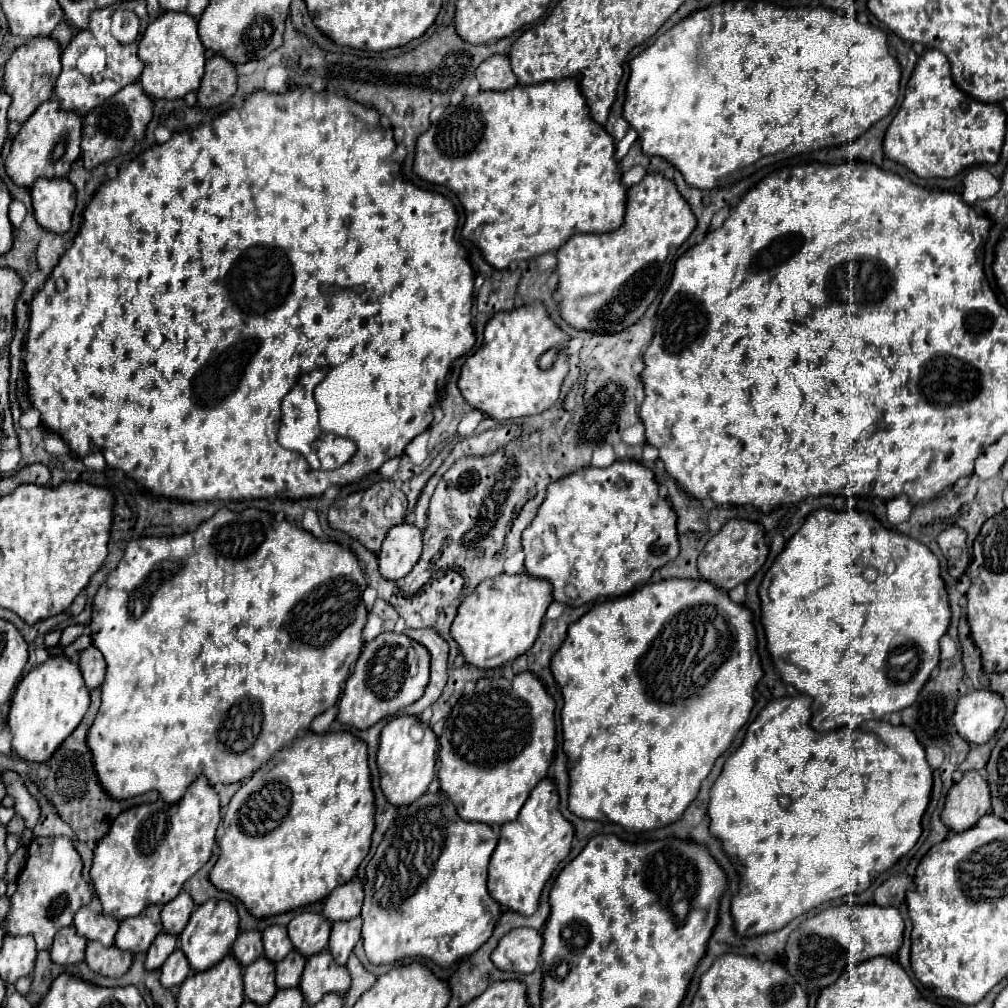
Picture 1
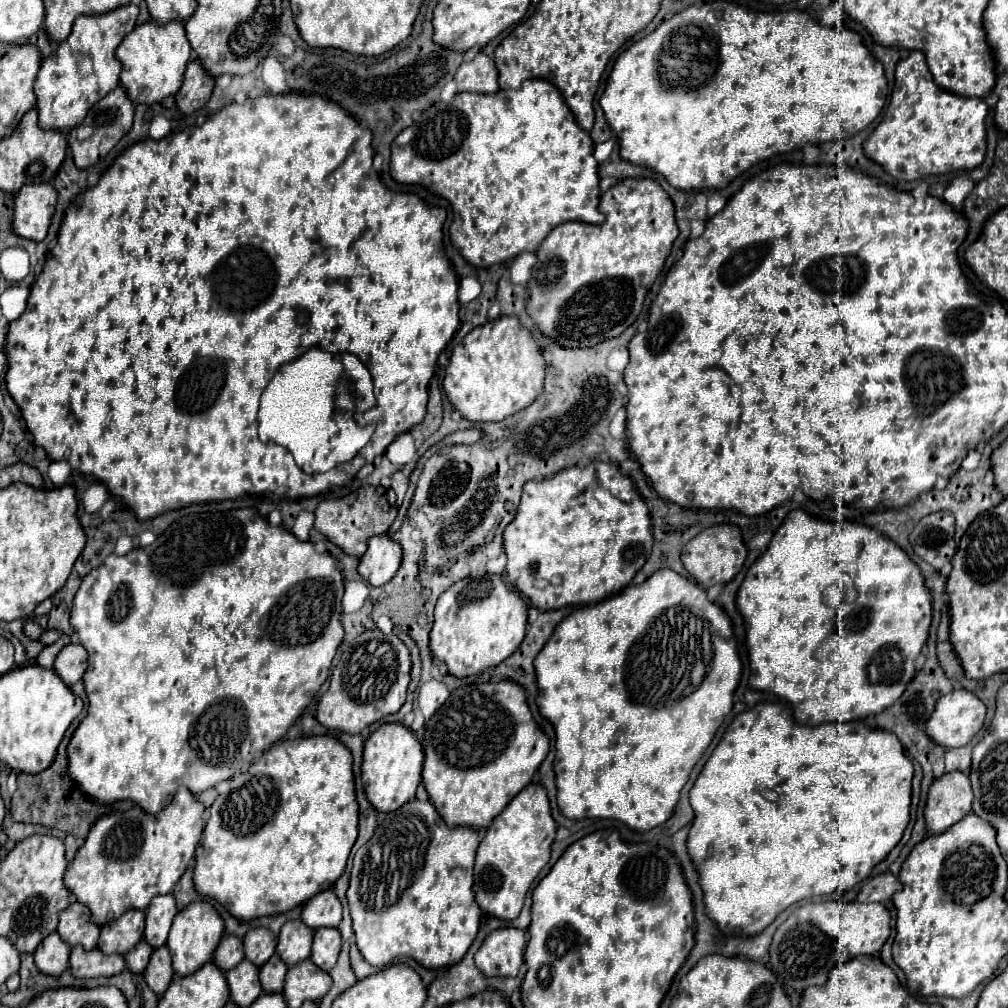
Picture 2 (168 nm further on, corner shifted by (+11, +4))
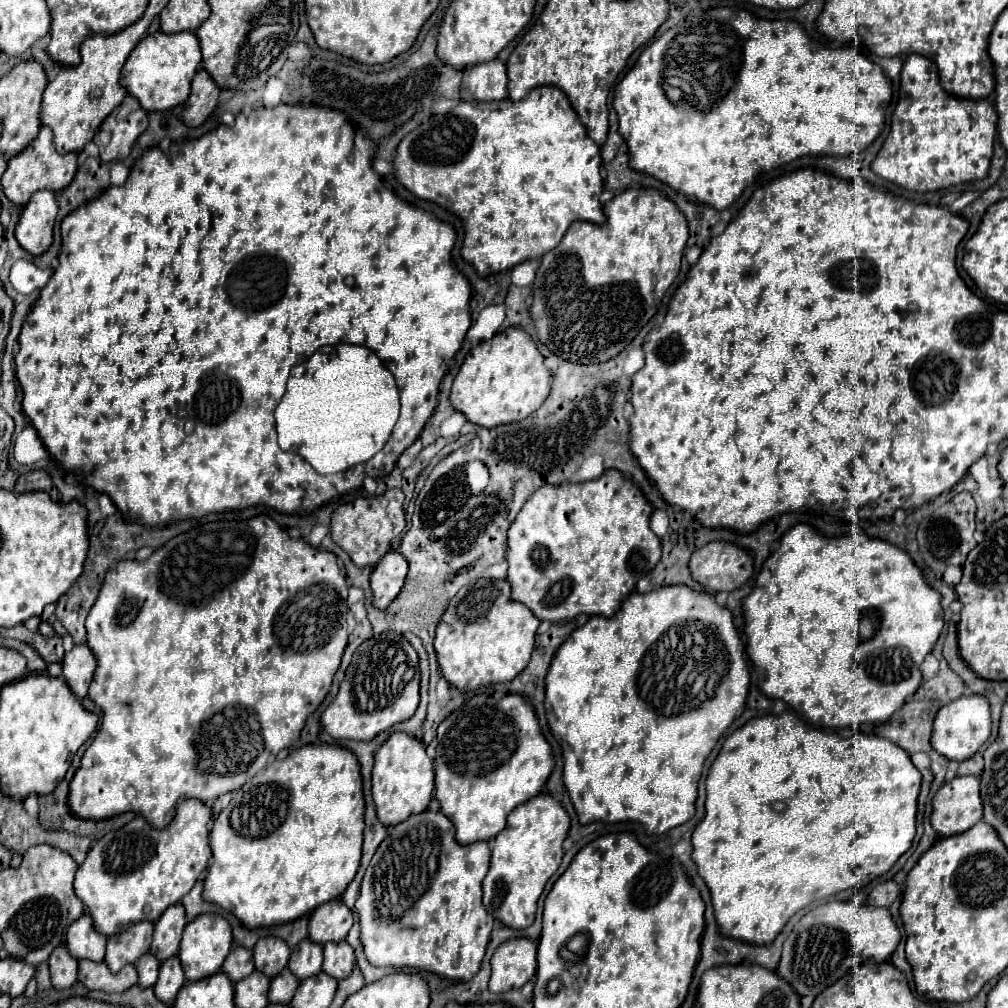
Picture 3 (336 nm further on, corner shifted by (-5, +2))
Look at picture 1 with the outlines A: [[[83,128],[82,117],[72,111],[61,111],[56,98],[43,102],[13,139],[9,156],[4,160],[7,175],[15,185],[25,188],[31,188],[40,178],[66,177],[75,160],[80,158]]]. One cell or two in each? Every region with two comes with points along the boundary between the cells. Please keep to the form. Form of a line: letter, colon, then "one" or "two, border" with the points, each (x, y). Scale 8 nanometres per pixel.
A: one

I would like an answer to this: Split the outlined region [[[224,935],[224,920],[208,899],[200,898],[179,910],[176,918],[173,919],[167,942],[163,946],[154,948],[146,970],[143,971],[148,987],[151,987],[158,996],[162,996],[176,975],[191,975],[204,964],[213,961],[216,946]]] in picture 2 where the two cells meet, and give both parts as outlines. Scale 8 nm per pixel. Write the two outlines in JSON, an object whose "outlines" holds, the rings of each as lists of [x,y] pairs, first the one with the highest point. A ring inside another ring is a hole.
{"outlines":[[[[200,898],[179,910],[173,919],[172,927],[167,937],[173,971],[177,976],[191,975],[204,964],[213,961],[216,946],[225,935],[225,923],[217,909],[208,899]]],[[[166,944],[154,948],[146,970],[143,971],[143,976],[148,987],[151,987],[152,991],[156,992],[158,996],[162,996],[166,992],[172,979],[176,976]]]]}

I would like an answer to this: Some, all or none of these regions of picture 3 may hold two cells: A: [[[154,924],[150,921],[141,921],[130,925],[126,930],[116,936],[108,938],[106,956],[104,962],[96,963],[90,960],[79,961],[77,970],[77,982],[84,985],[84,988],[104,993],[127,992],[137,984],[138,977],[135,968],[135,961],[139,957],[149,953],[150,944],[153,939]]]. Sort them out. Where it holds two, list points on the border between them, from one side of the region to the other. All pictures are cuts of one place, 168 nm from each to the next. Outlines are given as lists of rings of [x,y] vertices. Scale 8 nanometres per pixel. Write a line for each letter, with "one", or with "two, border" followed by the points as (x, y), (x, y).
A: two, border (104, 962), (112, 972), (116, 972), (125, 964), (134, 964)

